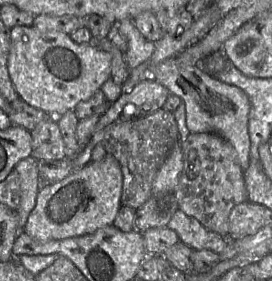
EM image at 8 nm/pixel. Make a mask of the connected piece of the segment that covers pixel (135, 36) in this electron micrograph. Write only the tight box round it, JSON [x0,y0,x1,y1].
[116,19,155,69]

